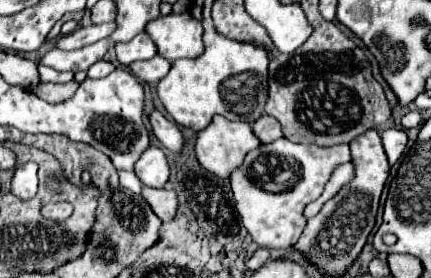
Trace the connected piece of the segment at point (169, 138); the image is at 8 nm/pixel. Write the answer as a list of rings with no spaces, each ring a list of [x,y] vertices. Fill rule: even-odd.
[[[152,110],[148,118],[150,118],[150,124],[152,124],[152,132],[160,140],[160,144],[164,148],[168,148],[170,152],[180,152],[182,144],[184,144],[184,138],[178,130],[178,124],[164,118],[158,110]]]

